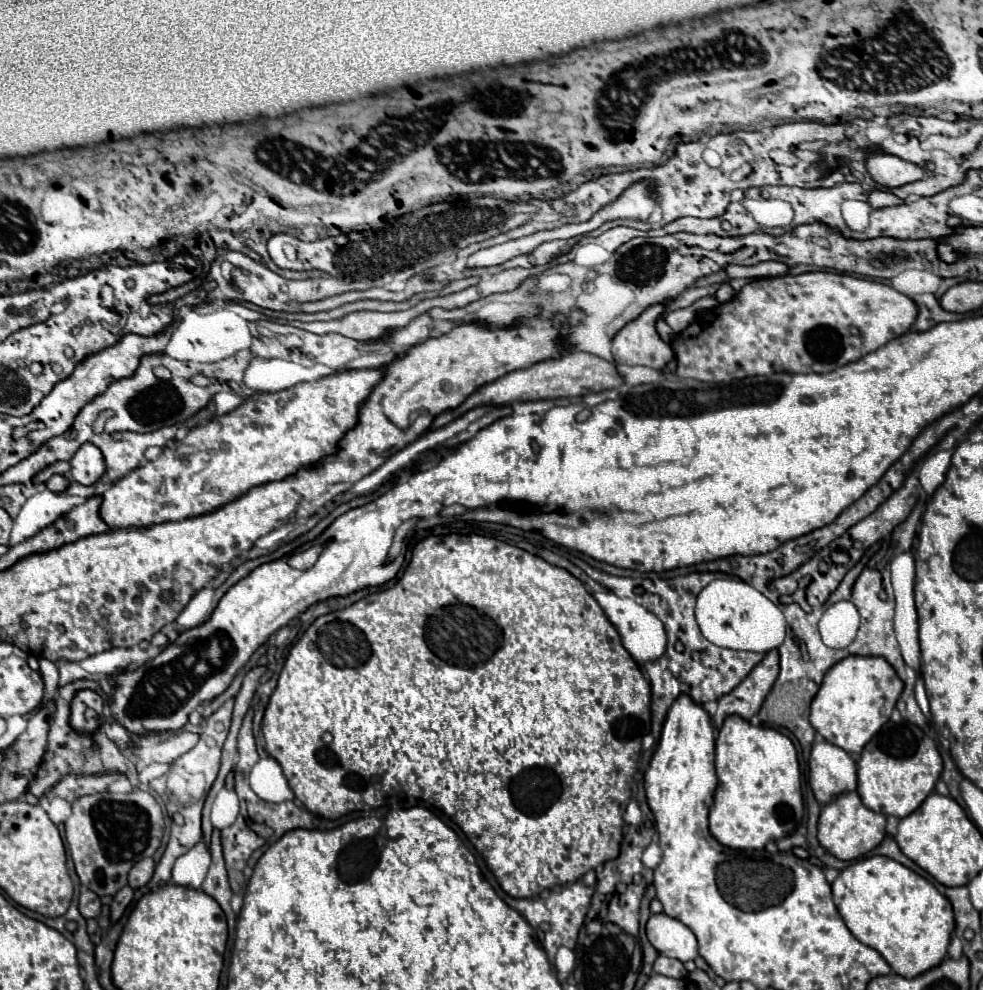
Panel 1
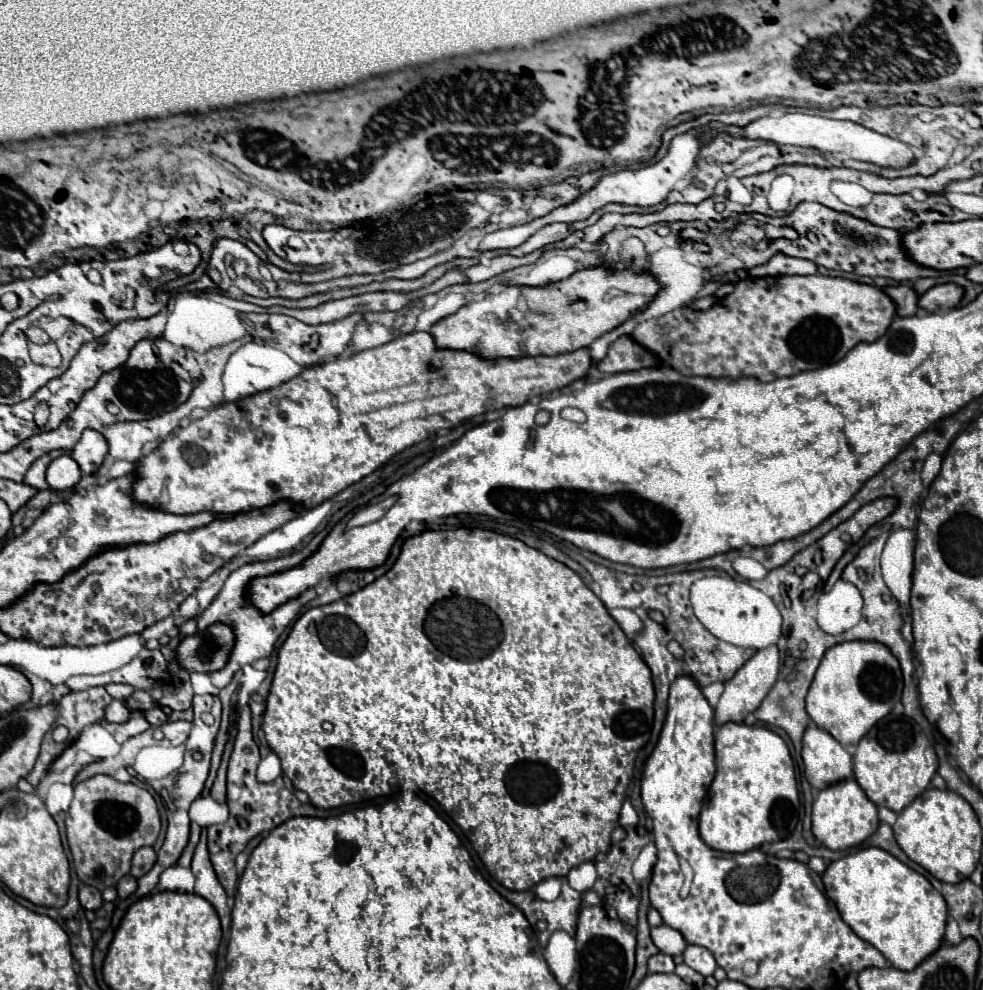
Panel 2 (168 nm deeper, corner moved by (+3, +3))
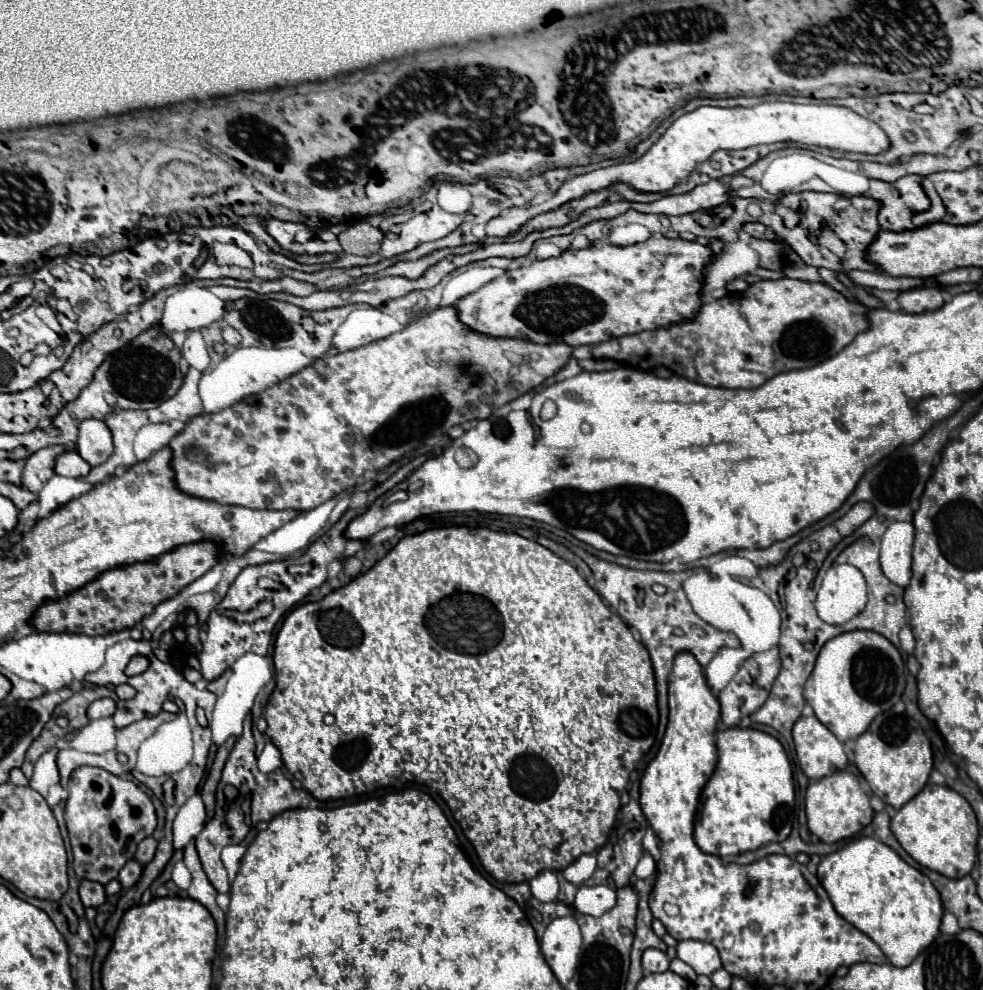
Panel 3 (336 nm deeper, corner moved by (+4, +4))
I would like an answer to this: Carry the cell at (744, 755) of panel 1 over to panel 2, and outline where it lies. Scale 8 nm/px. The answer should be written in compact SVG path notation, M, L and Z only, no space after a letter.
M725 723L715 735L717 773L705 797L699 833L717 851L745 853L793 833L799 813L799 791L787 743L767 727Z

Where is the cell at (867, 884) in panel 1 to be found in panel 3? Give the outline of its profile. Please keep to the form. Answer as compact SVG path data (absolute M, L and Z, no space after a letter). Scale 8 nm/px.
M856 838L844 848L824 856L816 876L836 912L870 936L894 966L910 964L940 932L944 908L934 884L876 838Z

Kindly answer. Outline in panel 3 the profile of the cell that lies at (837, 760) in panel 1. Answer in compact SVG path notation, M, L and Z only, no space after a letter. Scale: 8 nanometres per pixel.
M800 716L792 728L792 738L800 768L810 780L846 768L848 758L842 742L816 716Z

